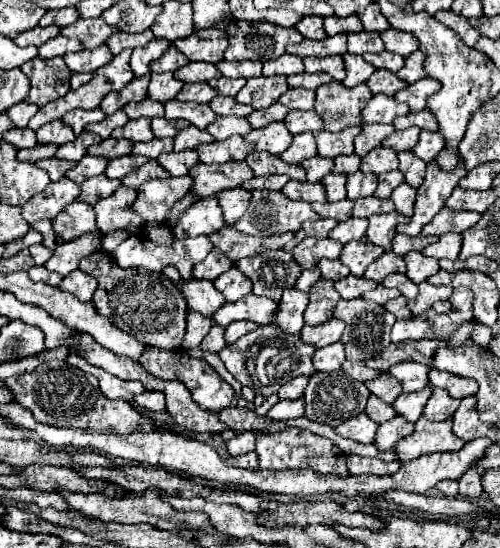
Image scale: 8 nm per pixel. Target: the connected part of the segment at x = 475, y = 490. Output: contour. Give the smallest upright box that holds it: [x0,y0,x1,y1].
[459,468,483,498]

